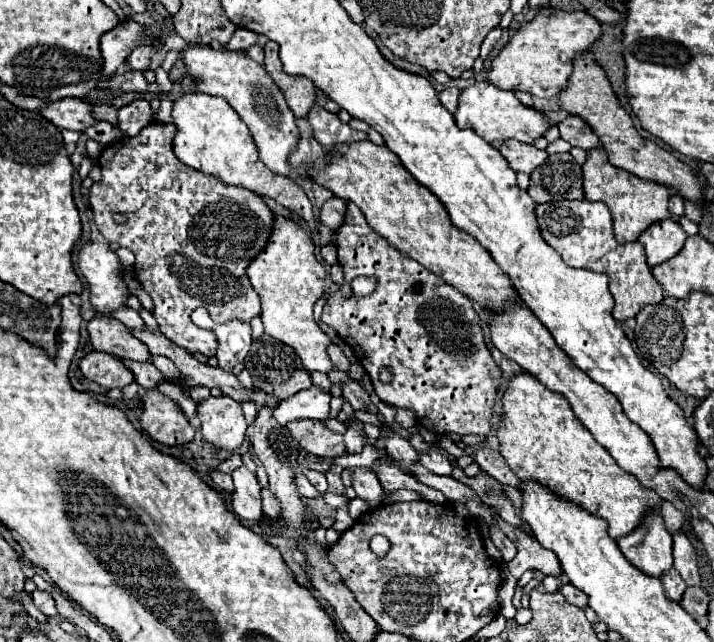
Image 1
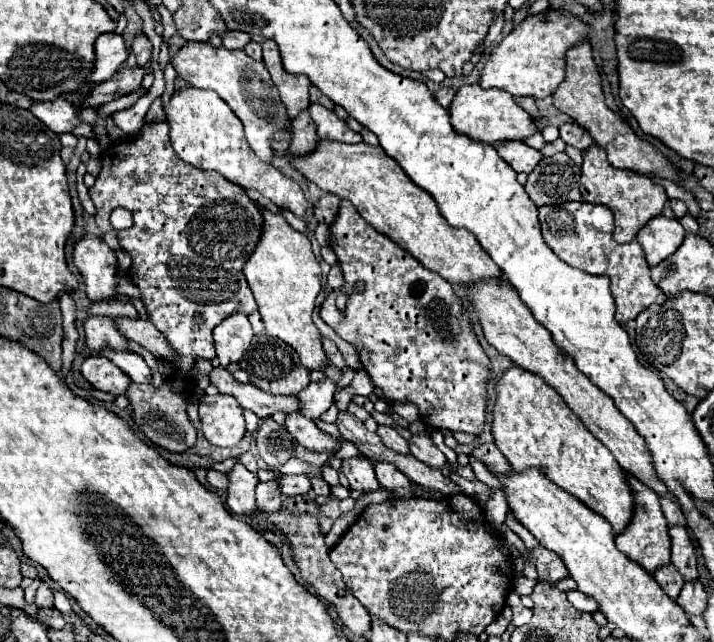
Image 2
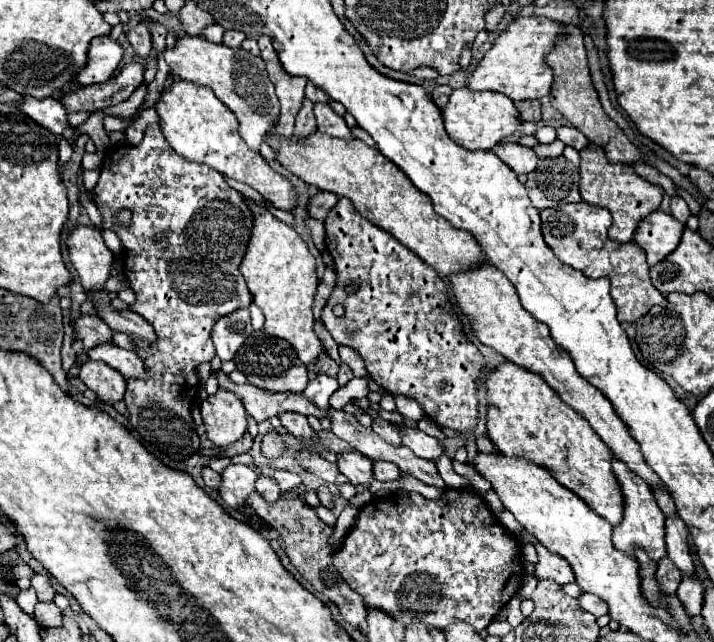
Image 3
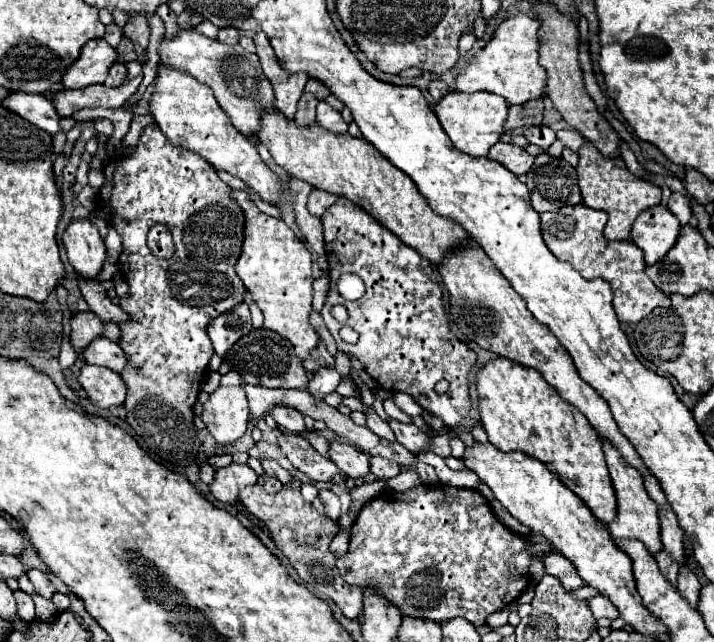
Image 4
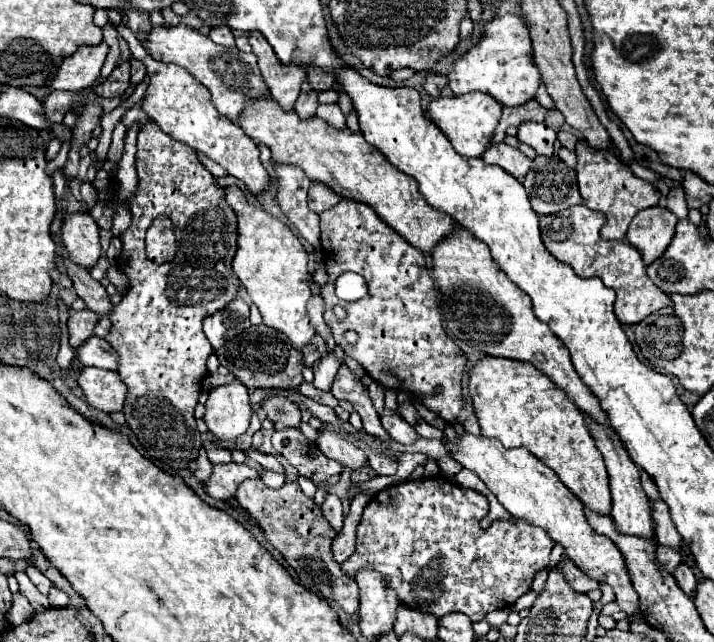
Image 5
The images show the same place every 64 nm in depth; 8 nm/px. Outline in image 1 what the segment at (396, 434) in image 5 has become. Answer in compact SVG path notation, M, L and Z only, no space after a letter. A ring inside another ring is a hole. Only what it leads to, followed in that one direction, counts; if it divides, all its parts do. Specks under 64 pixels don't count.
M422 452L420 464L438 476L450 476L452 474L452 464L438 452Z

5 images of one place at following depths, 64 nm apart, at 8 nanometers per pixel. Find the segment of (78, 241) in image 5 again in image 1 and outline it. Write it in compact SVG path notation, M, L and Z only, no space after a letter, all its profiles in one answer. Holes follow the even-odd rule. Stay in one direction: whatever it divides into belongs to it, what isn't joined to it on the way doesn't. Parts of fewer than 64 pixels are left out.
M84 244L78 252L78 266L88 282L92 308L100 316L112 316L126 306L130 292L122 280L120 258L108 244Z

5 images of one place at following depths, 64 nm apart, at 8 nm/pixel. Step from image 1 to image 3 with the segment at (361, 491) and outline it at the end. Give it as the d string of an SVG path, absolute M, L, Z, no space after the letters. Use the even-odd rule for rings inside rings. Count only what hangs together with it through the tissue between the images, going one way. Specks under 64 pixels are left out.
M346 448L346 450L342 450L338 454L338 470L348 478L348 482L352 486L368 488L374 482L372 462L366 456L362 456L356 450L352 450L352 448L350 450Z

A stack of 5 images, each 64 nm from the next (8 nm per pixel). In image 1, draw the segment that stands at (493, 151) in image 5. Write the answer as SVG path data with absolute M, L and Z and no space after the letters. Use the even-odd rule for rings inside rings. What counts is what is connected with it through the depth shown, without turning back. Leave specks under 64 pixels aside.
M516 140L502 142L498 150L514 172L524 172L524 174L530 174L536 166L540 166L548 158L548 154L544 150L538 150L534 144L524 144Z

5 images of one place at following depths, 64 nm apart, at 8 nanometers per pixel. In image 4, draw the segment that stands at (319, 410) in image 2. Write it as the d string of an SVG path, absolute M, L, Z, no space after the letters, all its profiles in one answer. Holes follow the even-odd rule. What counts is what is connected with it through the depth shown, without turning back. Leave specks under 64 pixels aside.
M320 368L318 372L314 372L314 378L308 382L306 390L316 400L324 400L338 388L338 384L340 384L340 374L336 372L336 368Z

